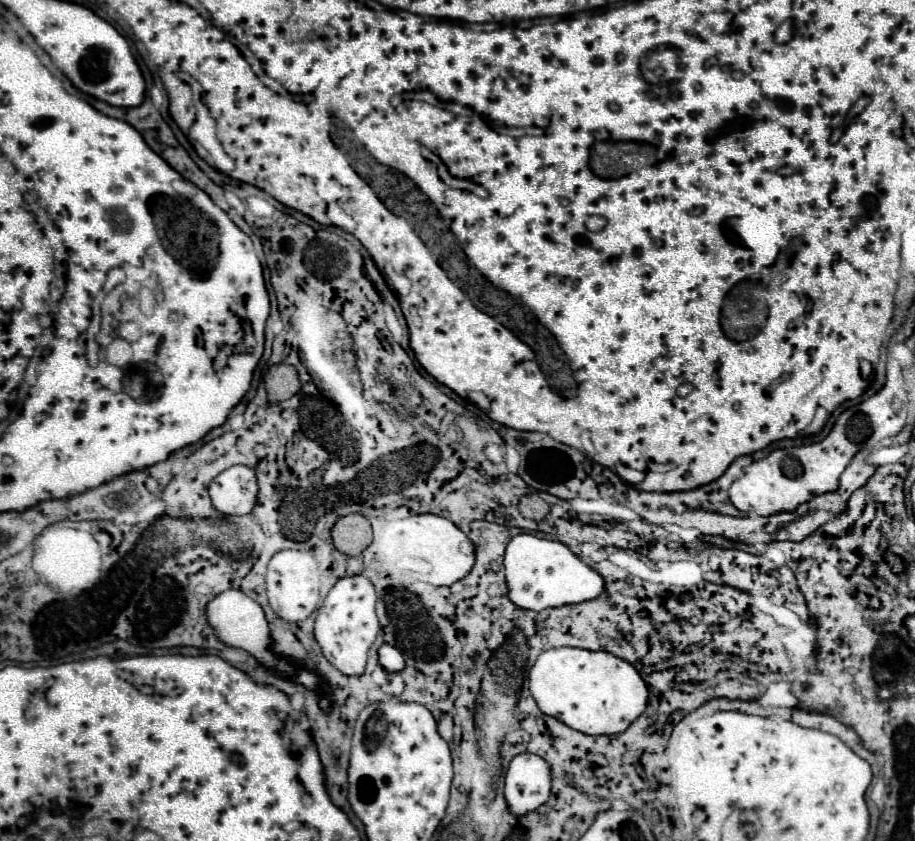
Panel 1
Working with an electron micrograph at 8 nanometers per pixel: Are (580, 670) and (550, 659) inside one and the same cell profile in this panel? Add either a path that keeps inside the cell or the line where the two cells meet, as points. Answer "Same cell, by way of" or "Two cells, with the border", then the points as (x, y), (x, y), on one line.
Same cell, by way of (567, 673)

